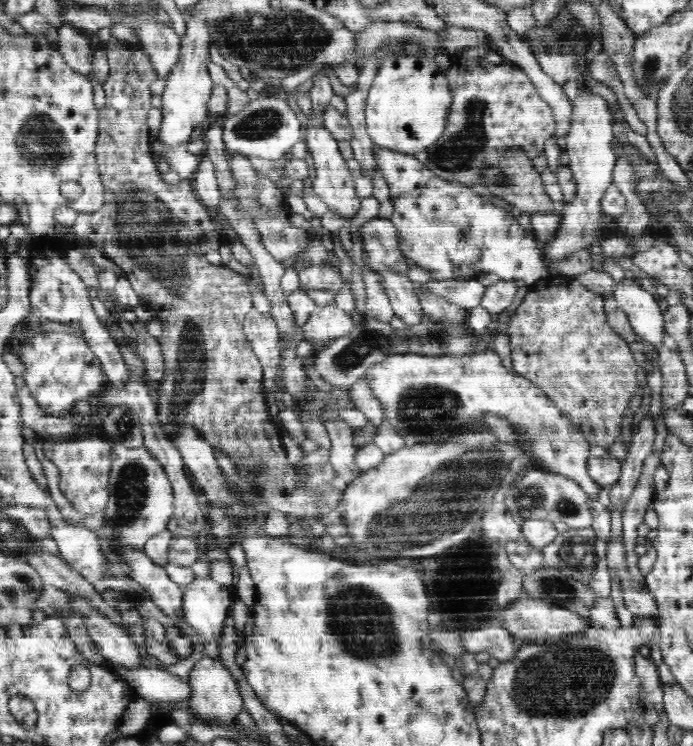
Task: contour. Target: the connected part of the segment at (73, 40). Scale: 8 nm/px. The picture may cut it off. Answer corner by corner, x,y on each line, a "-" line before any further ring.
63,24
58,30
58,37
56,40
56,47
58,51
62,53
64,62
77,73
84,76
88,76
93,67
93,52
94,49
90,48
90,42
86,35
78,33
78,30
74,30
74,26

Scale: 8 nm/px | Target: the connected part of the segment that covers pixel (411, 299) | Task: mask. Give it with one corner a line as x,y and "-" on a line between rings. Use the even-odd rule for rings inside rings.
396,272
380,273
382,287
389,296
395,316
410,326
418,326
424,316
418,298
418,285

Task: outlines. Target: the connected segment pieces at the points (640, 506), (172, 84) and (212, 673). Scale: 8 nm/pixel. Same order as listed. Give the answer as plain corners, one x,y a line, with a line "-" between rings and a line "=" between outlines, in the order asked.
654,451
644,460
638,484
630,498
625,502
622,512
624,547
626,547
626,565
635,585
645,585
645,577
638,570
638,555
635,553
636,529
644,522
646,510
652,507
657,490
654,488
653,476
656,468
662,466
661,451
=
199,12
186,22
187,31
185,37
180,40
180,60
168,74
166,86
161,95
162,99
162,126
158,132
158,140
164,147
178,147
190,142
192,133
196,128
203,127
212,119
207,102
214,85
206,66
211,61
209,48
211,46
210,28
207,28
207,20
199,16
=
208,656
198,660
188,680
192,691
187,700
187,708
190,708
194,718
215,727
232,728
238,714
242,712
243,700
240,692
238,692
238,685
234,681
234,677
226,671
226,667
222,665
221,660
211,659

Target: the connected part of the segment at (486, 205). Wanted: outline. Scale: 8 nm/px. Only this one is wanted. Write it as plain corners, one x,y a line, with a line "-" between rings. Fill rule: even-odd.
374,147
375,165
382,174
390,189
390,202
394,211
392,224
397,228
397,235
403,243
401,251
405,258
422,267
432,281
444,280
523,280
528,286
543,279
549,272
544,267
544,256
539,241
530,229
524,229
518,224
516,213
494,206
484,198
481,190
466,187
451,181
444,182
425,165
422,165
414,155
404,155
386,148

